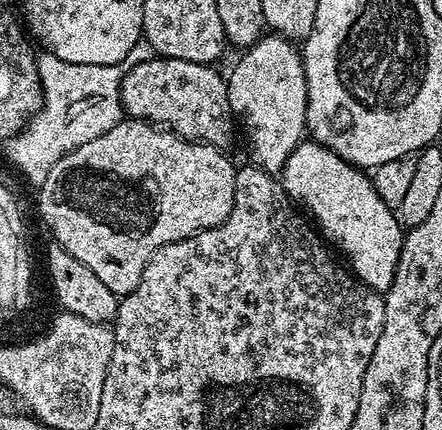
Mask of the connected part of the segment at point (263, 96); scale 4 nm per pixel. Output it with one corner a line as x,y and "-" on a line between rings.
275,33
265,34
243,52
232,75
227,76
232,114
248,134
251,166
283,172
290,153
305,138
308,121
308,90
304,60
297,44

